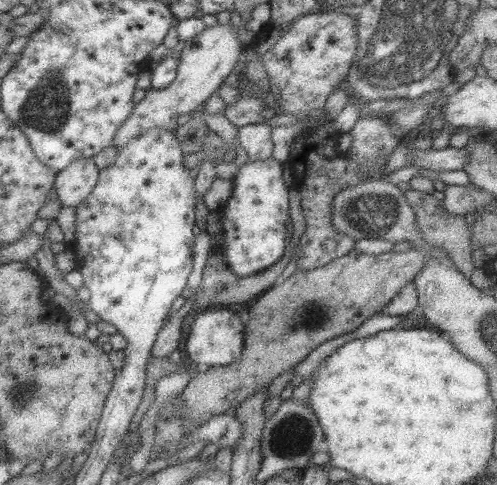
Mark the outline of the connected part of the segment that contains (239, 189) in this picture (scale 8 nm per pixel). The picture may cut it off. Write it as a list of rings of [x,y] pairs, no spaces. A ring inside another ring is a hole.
[[[272,156],[260,163],[246,163],[237,168],[232,177],[232,193],[218,210],[222,217],[218,253],[222,253],[228,269],[239,277],[250,276],[274,265],[284,253],[289,187],[282,180],[282,169],[283,163]]]

